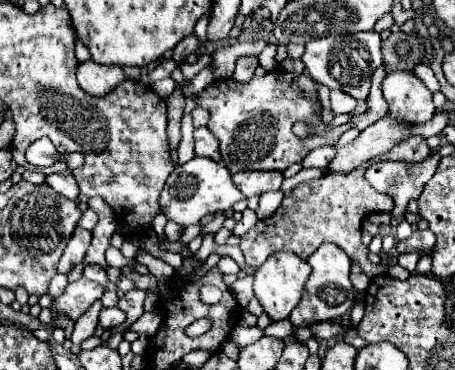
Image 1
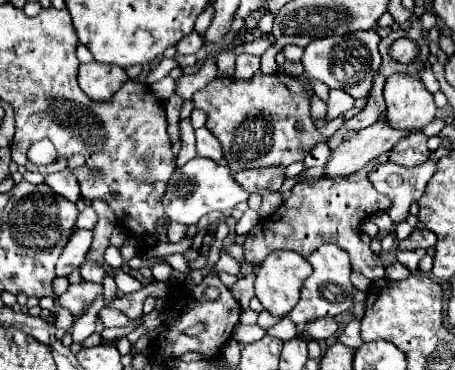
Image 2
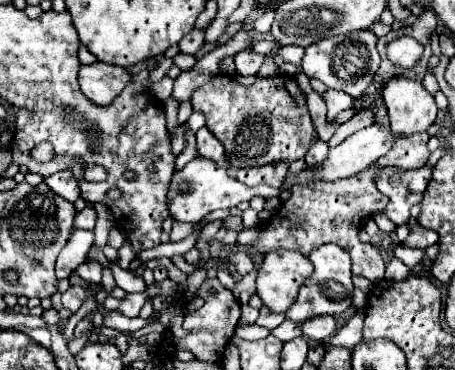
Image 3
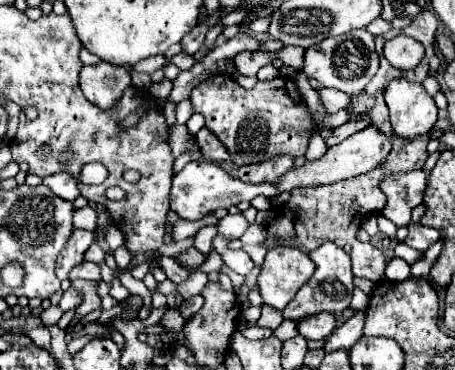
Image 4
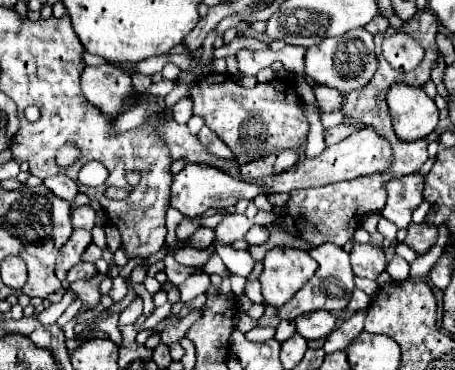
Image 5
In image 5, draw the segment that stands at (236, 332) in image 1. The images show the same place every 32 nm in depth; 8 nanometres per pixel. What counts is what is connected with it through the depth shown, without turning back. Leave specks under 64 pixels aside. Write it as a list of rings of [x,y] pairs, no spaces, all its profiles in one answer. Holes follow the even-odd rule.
[[[264,326],[264,328],[254,328],[254,330],[250,330],[248,334],[246,334],[246,338],[250,340],[250,342],[266,342],[266,340],[270,340],[270,338],[274,338],[274,328],[272,326]]]

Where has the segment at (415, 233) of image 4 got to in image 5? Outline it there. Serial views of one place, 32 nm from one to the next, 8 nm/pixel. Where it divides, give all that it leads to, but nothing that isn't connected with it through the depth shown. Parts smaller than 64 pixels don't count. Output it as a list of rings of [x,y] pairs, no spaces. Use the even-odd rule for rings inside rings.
[[[422,222],[422,224],[410,224],[408,226],[408,236],[404,244],[408,244],[418,256],[426,254],[438,240],[438,230],[434,224]]]

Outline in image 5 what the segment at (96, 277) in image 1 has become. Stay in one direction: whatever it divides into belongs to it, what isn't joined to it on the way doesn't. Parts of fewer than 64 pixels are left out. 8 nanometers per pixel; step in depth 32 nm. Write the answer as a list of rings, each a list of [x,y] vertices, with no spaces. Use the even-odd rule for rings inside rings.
[[[80,262],[76,264],[74,268],[70,268],[70,272],[66,274],[66,280],[68,282],[76,282],[76,280],[82,280],[82,278],[90,278],[96,274],[96,268],[94,264],[88,264],[88,262]]]

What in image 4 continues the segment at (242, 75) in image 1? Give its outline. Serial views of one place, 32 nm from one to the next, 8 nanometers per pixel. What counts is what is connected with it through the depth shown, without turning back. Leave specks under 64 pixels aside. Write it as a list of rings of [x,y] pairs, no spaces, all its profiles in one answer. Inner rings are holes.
[[[240,52],[234,56],[234,62],[236,62],[236,68],[240,74],[244,76],[256,76],[260,68],[272,64],[274,60],[278,58],[276,52]]]

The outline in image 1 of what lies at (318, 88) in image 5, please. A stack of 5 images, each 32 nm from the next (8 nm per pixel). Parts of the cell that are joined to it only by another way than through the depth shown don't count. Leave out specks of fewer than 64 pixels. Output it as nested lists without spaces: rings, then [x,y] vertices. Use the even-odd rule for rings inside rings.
[[[332,90],[332,92],[330,92],[330,102],[332,102],[330,110],[332,110],[334,116],[338,116],[338,114],[348,114],[348,112],[356,106],[356,100],[354,100],[352,96],[340,92],[340,90]]]

